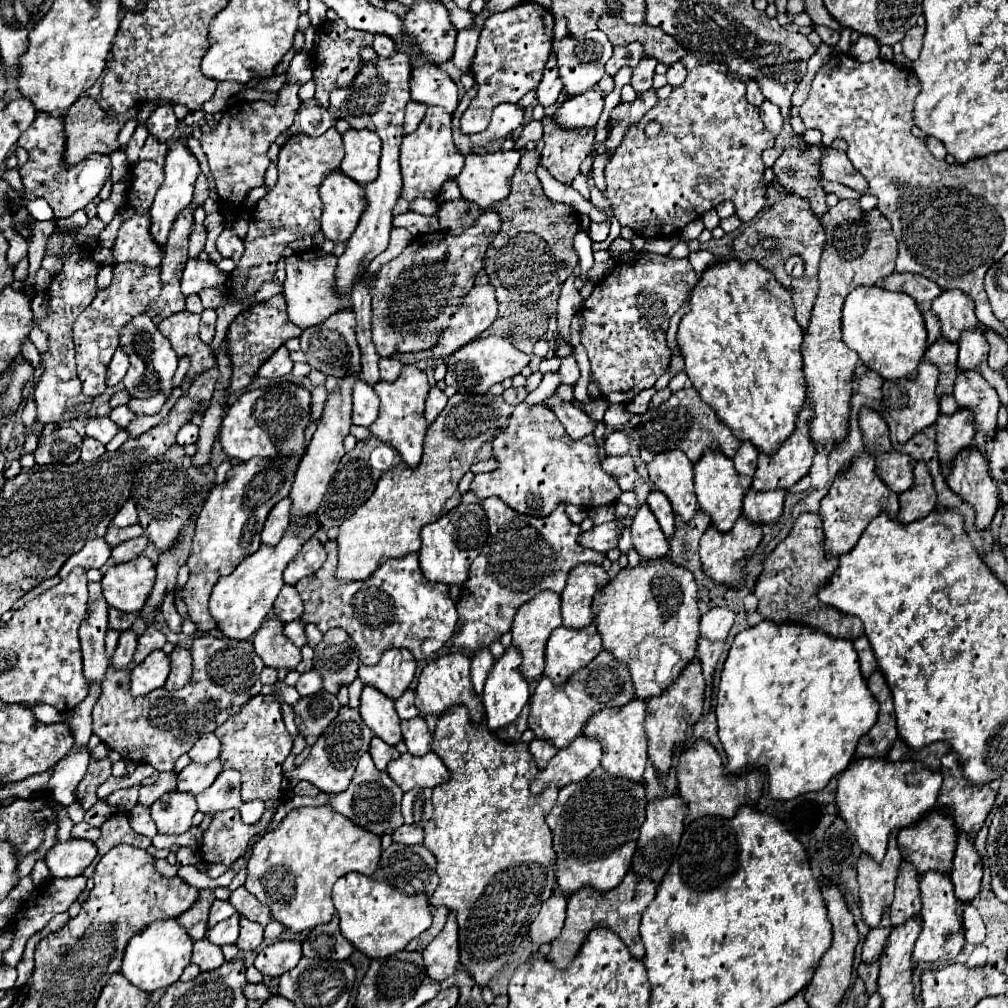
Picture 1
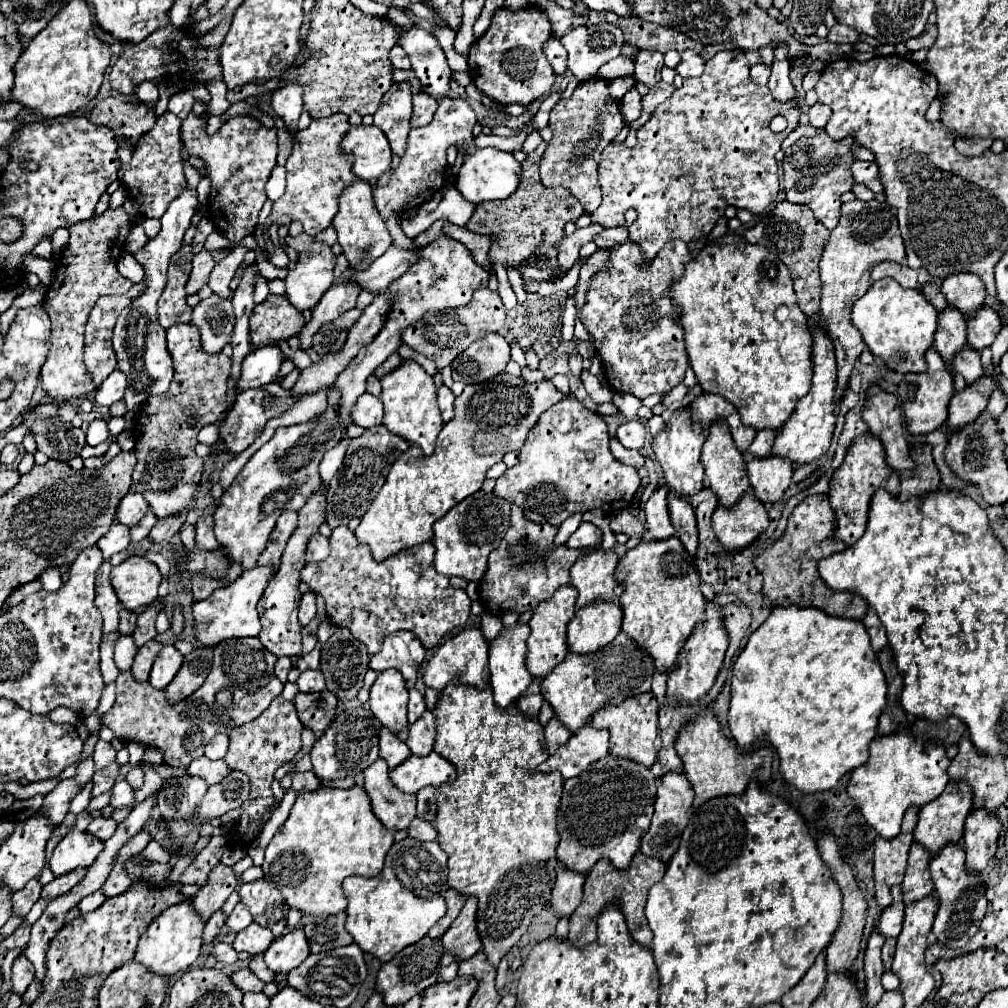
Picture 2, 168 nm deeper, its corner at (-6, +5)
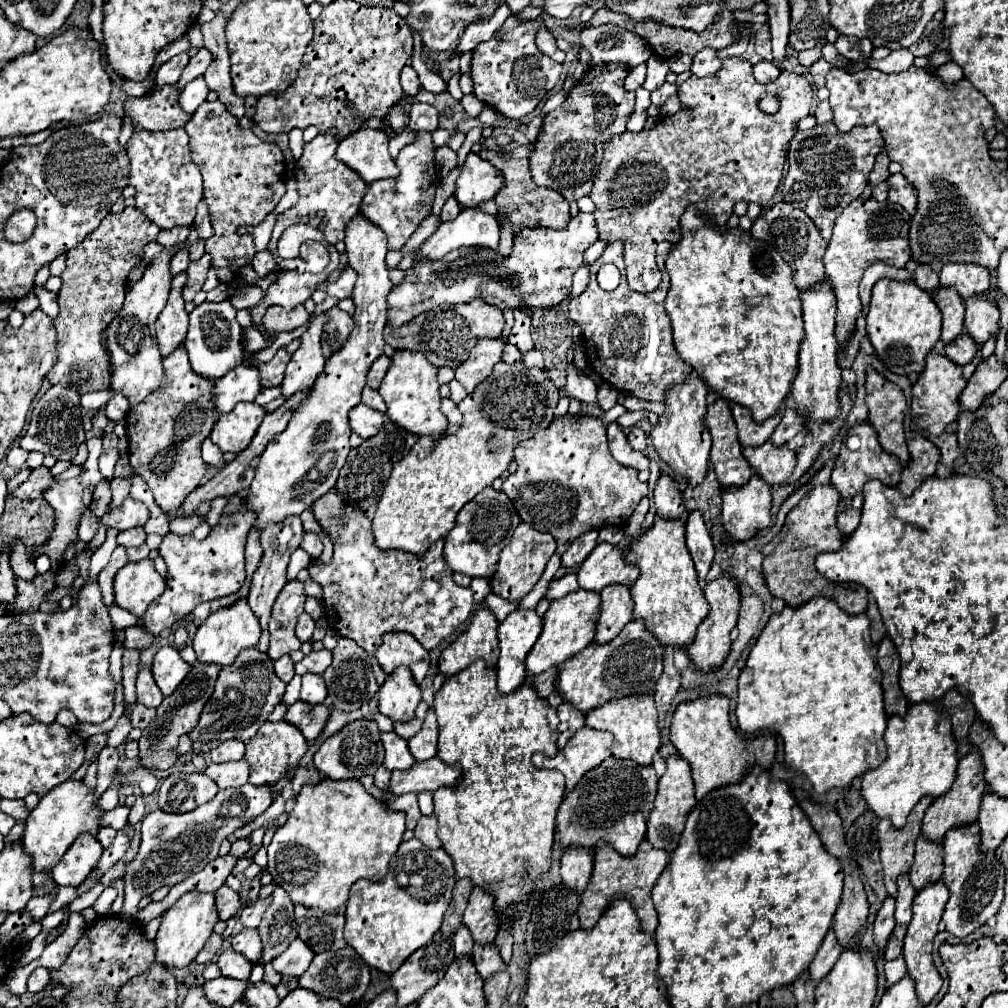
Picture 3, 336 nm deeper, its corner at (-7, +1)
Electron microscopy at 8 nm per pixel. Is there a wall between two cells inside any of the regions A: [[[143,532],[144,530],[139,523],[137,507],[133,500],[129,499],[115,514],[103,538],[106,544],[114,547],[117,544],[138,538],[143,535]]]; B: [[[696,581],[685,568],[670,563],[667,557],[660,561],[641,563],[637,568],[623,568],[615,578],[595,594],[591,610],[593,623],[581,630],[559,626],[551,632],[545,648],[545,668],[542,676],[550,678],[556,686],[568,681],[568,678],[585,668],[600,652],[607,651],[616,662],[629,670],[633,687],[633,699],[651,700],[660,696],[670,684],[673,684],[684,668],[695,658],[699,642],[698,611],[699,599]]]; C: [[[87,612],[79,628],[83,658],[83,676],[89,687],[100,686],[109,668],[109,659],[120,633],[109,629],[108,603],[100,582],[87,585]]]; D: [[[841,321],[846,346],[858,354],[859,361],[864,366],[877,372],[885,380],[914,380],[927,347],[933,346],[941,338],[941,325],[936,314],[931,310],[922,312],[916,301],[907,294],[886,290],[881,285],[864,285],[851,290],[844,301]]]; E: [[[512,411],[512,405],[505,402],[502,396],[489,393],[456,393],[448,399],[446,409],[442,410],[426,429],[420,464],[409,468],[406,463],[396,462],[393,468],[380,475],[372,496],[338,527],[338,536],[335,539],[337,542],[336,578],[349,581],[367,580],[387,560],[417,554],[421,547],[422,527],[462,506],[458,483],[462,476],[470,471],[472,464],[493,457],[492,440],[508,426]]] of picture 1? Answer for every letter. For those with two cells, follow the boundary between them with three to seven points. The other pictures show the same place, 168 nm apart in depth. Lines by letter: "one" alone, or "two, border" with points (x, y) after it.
A: two, border (138, 523), (123, 527), (111, 525)
B: two, border (593, 622), (601, 638), (603, 650)
C: two, border (109, 629), (104, 634), (104, 651), (108, 659)
D: two, border (923, 312), (925, 329), (927, 346)
E: one

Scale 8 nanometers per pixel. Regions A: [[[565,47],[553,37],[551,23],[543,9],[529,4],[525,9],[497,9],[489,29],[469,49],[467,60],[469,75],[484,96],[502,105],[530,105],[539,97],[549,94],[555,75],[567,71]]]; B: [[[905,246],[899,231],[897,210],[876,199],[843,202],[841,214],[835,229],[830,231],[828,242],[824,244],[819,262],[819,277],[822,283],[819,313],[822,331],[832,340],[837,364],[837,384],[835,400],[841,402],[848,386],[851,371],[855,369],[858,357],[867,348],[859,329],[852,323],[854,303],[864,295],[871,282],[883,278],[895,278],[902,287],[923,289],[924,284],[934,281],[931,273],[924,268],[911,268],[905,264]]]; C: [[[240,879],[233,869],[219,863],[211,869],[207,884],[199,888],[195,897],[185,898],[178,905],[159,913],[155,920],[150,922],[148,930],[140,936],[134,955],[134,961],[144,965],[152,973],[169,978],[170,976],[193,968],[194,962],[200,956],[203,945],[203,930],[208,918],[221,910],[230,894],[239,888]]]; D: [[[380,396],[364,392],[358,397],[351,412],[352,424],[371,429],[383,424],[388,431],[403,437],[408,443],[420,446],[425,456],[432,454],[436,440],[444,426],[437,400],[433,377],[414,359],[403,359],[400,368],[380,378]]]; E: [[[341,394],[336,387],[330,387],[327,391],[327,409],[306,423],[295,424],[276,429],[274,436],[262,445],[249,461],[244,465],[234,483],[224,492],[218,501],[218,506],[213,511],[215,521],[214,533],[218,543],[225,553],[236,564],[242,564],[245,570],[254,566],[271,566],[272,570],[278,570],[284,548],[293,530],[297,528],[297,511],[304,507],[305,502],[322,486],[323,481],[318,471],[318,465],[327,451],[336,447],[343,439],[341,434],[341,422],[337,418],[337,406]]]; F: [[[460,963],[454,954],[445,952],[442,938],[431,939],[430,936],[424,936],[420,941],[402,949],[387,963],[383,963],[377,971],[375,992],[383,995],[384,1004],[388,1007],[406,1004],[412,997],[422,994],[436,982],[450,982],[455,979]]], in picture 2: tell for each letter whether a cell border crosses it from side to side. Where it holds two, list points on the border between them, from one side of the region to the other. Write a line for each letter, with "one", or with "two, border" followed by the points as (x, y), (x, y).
A: two, border (552, 36), (543, 44), (542, 49), (555, 74)
B: two, border (903, 263), (883, 261), (876, 264), (869, 271), (868, 278), (871, 281)
C: two, border (191, 898), (192, 907), (205, 922)
D: two, border (379, 396), (378, 398), (382, 405), (383, 423)
E: two, border (296, 512), (287, 509), (279, 515), (263, 550), (257, 557), (257, 565)
F: two, border (444, 951), (440, 957), (437, 981)

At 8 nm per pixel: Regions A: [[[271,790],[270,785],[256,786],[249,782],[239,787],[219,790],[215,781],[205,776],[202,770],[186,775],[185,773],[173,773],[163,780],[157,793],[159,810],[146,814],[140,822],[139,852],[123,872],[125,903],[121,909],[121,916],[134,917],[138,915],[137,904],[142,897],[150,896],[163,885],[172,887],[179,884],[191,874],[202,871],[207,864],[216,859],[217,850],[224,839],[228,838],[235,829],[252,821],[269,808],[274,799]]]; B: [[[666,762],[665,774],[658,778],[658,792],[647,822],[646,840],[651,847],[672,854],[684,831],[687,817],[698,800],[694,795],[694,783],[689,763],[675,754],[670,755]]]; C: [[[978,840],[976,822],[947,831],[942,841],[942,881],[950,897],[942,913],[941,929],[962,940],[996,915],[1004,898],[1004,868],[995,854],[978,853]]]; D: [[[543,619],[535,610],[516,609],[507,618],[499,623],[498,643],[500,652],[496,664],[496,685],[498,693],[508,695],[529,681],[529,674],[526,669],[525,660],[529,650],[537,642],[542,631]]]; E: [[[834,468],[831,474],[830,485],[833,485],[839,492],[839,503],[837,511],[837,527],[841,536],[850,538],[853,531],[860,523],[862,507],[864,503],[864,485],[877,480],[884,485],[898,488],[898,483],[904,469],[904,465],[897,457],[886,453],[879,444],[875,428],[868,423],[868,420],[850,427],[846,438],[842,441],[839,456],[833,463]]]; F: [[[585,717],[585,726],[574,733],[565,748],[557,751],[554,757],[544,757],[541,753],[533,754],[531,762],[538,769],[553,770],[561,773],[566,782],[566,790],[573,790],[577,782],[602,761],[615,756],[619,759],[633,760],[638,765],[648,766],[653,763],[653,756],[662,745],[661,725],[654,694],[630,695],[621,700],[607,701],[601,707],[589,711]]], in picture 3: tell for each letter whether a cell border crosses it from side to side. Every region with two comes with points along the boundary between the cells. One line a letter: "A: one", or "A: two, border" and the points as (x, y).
A: two, border (219, 790), (206, 802), (187, 812), (175, 813), (159, 810)
B: one
C: one
D: one
E: one
F: two, border (585, 724), (591, 728), (608, 730), (613, 735), (611, 743), (612, 755)

